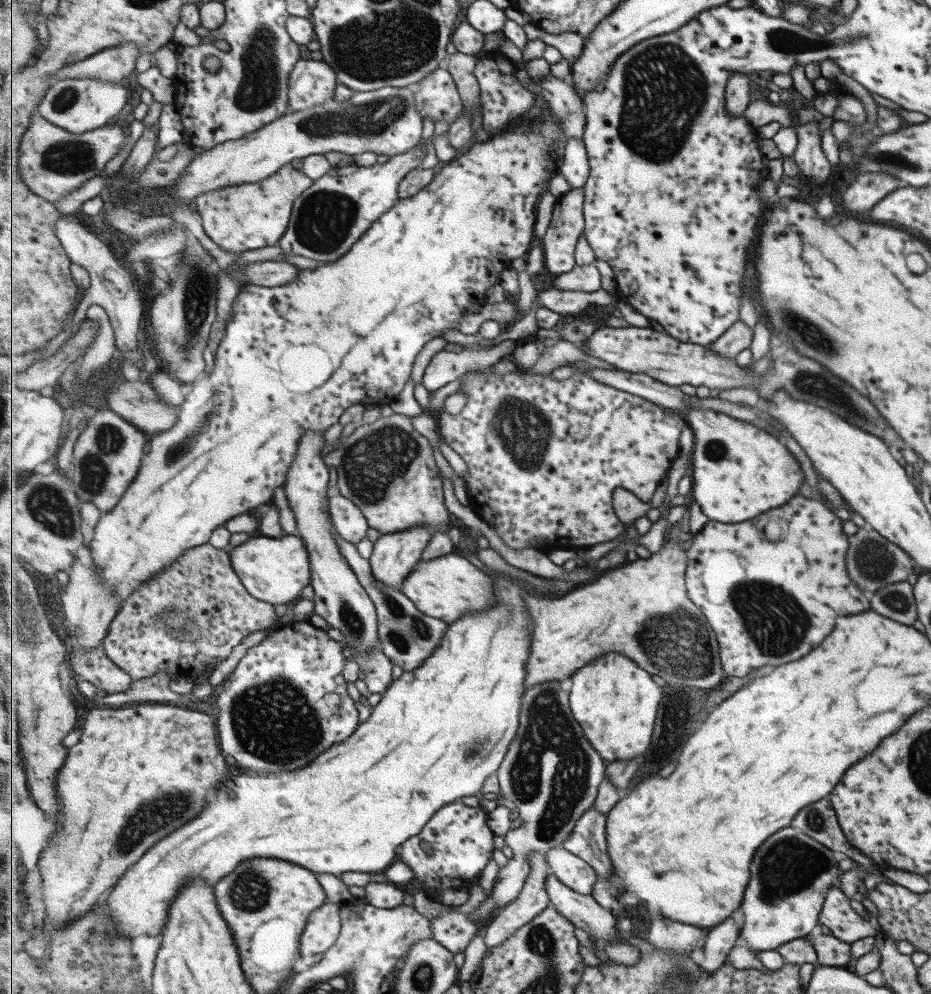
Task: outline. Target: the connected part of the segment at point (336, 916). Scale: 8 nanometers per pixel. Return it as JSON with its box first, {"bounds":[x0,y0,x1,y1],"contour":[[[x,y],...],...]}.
{"bounds":[300,901,342,956],"contour":[[[326,901],[309,920],[302,934],[300,951],[302,956],[325,953],[336,944],[342,931],[340,910],[342,905]]]}

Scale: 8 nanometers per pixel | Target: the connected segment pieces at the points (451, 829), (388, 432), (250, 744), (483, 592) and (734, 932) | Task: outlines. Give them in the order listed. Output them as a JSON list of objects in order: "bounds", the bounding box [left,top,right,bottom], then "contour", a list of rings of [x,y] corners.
[{"bounds":[399,802,496,898],"contour":[[[463,802],[451,803],[443,809],[418,834],[399,849],[400,861],[405,861],[415,871],[416,878],[427,888],[429,898],[441,892],[467,884],[479,876],[487,864],[492,863],[496,832],[489,826],[488,812],[480,807],[471,808]]]},{"bounds":[325,413,451,534],"contour":[[[393,413],[390,417],[381,417],[373,424],[360,425],[344,439],[344,445],[339,450],[325,454],[325,461],[337,470],[336,490],[360,506],[370,526],[381,534],[403,532],[421,525],[435,532],[448,531],[451,527],[448,523],[451,516],[443,496],[443,478],[437,468],[433,448],[429,440],[413,428],[411,417]]]},{"bounds":[216,622,360,772],"contour":[[[289,622],[258,645],[248,648],[244,656],[216,690],[219,708],[217,728],[221,730],[221,748],[243,768],[257,772],[299,770],[317,760],[323,752],[346,742],[360,728],[357,703],[347,692],[343,670],[347,660],[355,659],[343,642],[327,636],[327,631],[309,622]]]},{"bounds":[401,552,498,623],"contour":[[[456,552],[428,561],[421,560],[401,588],[419,610],[447,623],[455,622],[469,611],[484,611],[496,605],[498,600],[494,589],[495,581]]]},{"bounds":[702,918,743,974],"contour":[[[729,918],[723,924],[715,925],[708,930],[703,951],[705,960],[702,962],[702,967],[704,971],[711,974],[723,966],[729,952],[733,950],[733,946],[737,944],[739,936],[743,933],[742,929],[743,927],[739,928],[735,918]]]}]

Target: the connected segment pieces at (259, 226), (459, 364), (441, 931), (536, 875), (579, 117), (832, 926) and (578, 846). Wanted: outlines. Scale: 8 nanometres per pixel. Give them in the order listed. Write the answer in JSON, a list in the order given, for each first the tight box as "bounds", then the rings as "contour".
[{"bounds":[195,163,314,253],"contour":[[[289,163],[265,181],[254,182],[253,184],[234,184],[202,194],[195,200],[196,210],[200,214],[206,234],[224,250],[243,253],[248,250],[265,248],[266,246],[277,246],[292,221],[294,202],[308,188],[311,188],[313,183],[314,180],[309,178],[308,174],[305,174],[301,169],[293,168]]]},{"bounds":[423,340,516,392],"contour":[[[506,340],[490,350],[438,352],[426,369],[423,385],[429,392],[435,392],[449,382],[461,379],[467,373],[483,371],[496,365],[504,356],[512,355],[516,342]]]},{"bounds":[429,910,481,955],"contour":[[[456,910],[437,914],[437,917],[431,917],[429,922],[434,938],[453,955],[463,953],[472,944],[481,928],[481,925],[473,924],[465,914]]]},{"bounds":[486,853,551,949],"contour":[[[531,853],[529,857],[532,873],[526,880],[522,893],[517,900],[498,910],[488,921],[486,943],[489,949],[502,945],[509,937],[516,934],[517,929],[529,925],[538,914],[549,906],[549,894],[545,888],[545,880],[551,873],[545,853]]]},{"bounds":[539,74,586,138],"contour":[[[548,74],[539,85],[539,92],[543,96],[544,100],[548,103],[549,108],[553,110],[555,114],[561,117],[564,124],[567,138],[584,138],[586,119],[586,105],[582,95],[578,93],[576,87],[569,79],[559,79]]]},{"bounds":[819,884,880,943],"contour":[[[837,884],[826,894],[819,923],[827,926],[831,935],[845,943],[852,943],[866,936],[873,937],[880,931],[875,918],[863,918],[851,909],[849,899],[839,890]]]},{"bounds":[561,807,616,878],"contour":[[[593,807],[585,812],[561,847],[587,861],[599,877],[612,878],[616,868],[609,856],[606,827],[607,815]]]}]

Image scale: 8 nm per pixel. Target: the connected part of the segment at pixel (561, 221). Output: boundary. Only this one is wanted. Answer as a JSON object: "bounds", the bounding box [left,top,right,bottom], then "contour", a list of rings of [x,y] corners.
{"bounds":[542,187,586,275],"contour":[[[581,187],[571,189],[569,192],[563,194],[556,204],[549,230],[542,241],[545,267],[551,273],[557,275],[565,274],[578,265],[576,263],[577,245],[580,244],[580,238],[584,234],[586,227],[584,217],[585,201],[586,188]]]}

